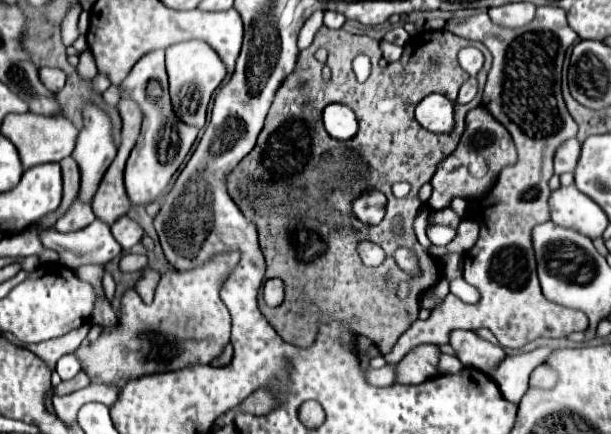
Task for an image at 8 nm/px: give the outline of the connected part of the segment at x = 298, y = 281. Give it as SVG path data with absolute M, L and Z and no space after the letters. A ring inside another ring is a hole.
M320 27L314 43L300 53L294 73L288 75L278 89L256 147L228 175L232 199L258 227L268 265L266 279L280 277L286 289L284 301L278 307L268 307L260 293L260 311L284 341L298 347L312 345L318 319L328 315L330 319L344 319L348 323L356 319L358 335L372 339L382 355L386 355L392 351L398 337L418 319L418 299L434 283L430 257L420 247L414 233L414 219L424 205L418 191L432 179L436 165L456 149L465 130L466 113L480 105L492 55L480 41L468 41L446 31L422 31L404 45L400 63L382 69L378 65L380 57L382 51L376 39L352 35L344 29L334 31ZM466 45L478 47L486 57L478 73L478 95L466 105L456 105L456 127L452 135L430 133L414 119L414 107L432 91L452 91L452 99L458 97L458 89L468 81L468 73L458 65L456 55ZM320 47L328 51L326 65L332 71L330 81L322 79L322 63L314 57ZM360 53L368 55L372 61L372 73L364 83L360 83L352 71L352 59ZM434 59L438 59L440 65L436 71L432 71L430 65ZM330 103L348 105L356 113L360 123L356 137L338 141L324 131L322 111ZM396 181L408 181L412 185L404 199L396 199L390 191ZM370 189L378 189L388 197L386 215L378 225L364 225L352 213L352 201ZM394 215L404 217L402 237L390 231ZM362 241L372 241L386 251L386 261L380 267L366 267L360 263L358 243ZM400 247L408 247L416 253L416 275L408 275L396 265L394 251ZM406 279L412 283L412 293L408 301L400 301L396 297L396 287Z

